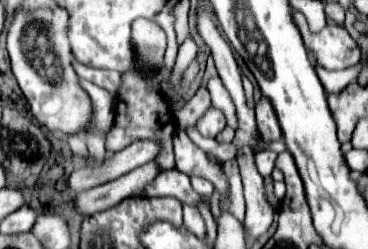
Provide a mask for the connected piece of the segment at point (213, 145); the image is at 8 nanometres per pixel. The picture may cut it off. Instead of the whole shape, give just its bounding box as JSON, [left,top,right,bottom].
[186,128,236,162]

